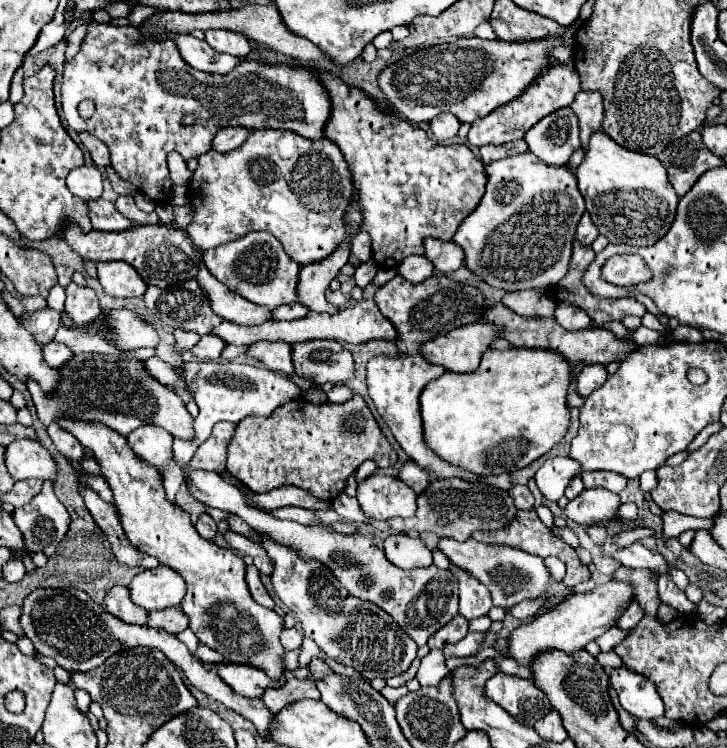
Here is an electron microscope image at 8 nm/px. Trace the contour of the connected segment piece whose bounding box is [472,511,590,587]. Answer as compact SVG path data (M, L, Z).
M518 511L516 519L514 519L508 527L504 527L504 529L500 529L500 531L486 531L484 535L472 535L472 537L474 537L476 541L488 543L488 545L510 545L510 547L516 547L516 549L526 551L526 553L532 553L532 555L540 555L540 557L550 557L550 555L554 555L554 557L558 557L560 561L566 563L566 569L568 569L568 571L566 571L566 577L564 577L564 585L568 585L568 587L574 587L574 585L578 585L578 583L586 583L586 581L590 579L590 571L580 563L576 551L574 551L568 543L564 543L560 537L556 537L556 535L538 519L536 511Z

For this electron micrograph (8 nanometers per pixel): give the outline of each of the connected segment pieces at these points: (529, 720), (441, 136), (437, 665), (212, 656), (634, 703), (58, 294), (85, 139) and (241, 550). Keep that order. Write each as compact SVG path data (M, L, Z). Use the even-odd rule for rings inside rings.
M502 671L486 681L486 695L524 725L534 725L552 711L544 691L536 689L534 681Z
M442 113L430 121L430 129L438 143L450 143L458 135L460 121L452 113Z
M434 649L422 659L422 665L418 669L416 679L420 681L420 685L438 685L448 673L450 673L450 669L446 667L444 653Z
M200 643L200 645L198 645L198 651L196 651L196 657L198 657L198 659L200 659L202 663L206 663L206 665L216 665L216 663L222 663L222 661L224 661L220 653L216 653L214 649L206 647L204 643Z
M626 667L620 669L612 669L612 687L616 689L622 707L638 717L638 719L656 719L656 717L664 717L664 701L658 695L656 687L652 685L652 681L644 679L638 673L628 671Z
M56 285L56 287L50 291L50 295L48 295L48 307L62 313L62 311L64 311L64 299L66 299L64 287L62 287L62 285Z
M80 133L78 137L80 137L80 141L84 143L84 147L90 151L94 165L96 165L96 167L100 167L100 169L104 169L104 167L110 163L108 147L106 147L100 139L96 139L94 135L90 135L90 133Z
M226 531L224 539L230 545L230 549L236 551L238 555L250 555L254 559L254 565L260 569L260 573L264 573L264 575L272 573L272 563L270 563L268 555L266 555L266 551L262 549L260 543L254 543L246 535L240 535L240 533L234 533L234 531Z

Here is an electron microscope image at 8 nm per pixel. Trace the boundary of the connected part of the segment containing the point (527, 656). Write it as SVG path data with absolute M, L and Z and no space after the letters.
M608 581L592 591L578 593L564 601L562 605L554 607L552 611L546 611L532 619L530 623L524 623L518 629L514 629L508 637L506 657L512 657L522 667L530 667L532 661L546 651L564 651L568 655L574 655L576 651L584 649L588 641L594 641L598 635L610 629L620 611L624 611L624 607L628 607L630 601L632 587L628 583L618 581Z

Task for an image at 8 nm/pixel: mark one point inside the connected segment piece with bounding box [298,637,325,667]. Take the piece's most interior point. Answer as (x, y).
(309, 649)

